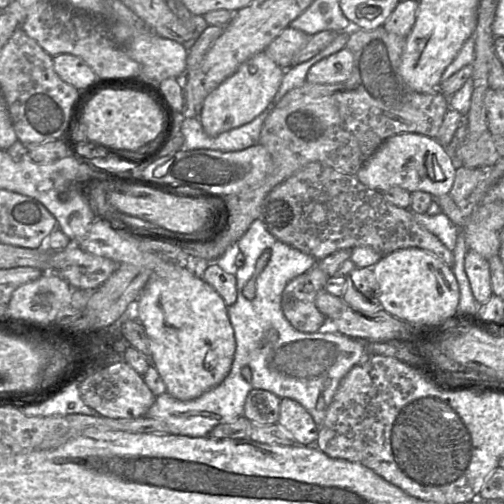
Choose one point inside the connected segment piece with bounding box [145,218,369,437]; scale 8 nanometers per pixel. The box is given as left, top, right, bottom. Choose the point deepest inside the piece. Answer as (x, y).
(271, 355)

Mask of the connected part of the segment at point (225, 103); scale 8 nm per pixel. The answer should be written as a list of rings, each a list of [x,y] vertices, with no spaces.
[[[264,51],[243,62],[236,72],[224,80],[204,100],[199,115],[204,132],[210,137],[251,122],[260,115],[277,93],[285,70],[278,66]]]

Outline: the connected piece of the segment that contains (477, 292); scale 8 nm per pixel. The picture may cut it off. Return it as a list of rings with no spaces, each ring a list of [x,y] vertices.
[[[468,250],[464,268],[475,300],[479,305],[486,303],[493,295],[488,260],[479,253]]]

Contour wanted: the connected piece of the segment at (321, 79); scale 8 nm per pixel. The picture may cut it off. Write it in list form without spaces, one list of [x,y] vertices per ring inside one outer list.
[[[344,47],[315,65],[306,76],[306,81],[314,84],[336,84],[350,78],[354,67],[352,52]]]

